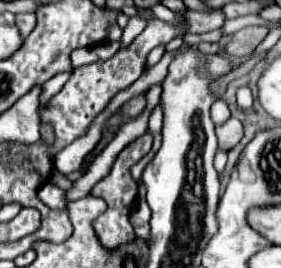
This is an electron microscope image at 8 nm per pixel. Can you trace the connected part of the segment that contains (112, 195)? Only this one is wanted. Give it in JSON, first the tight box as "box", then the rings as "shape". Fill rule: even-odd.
{"box":[92,134,152,252],"shape":[[[144,134],[140,138],[136,138],[134,142],[130,142],[116,158],[110,174],[106,178],[102,178],[94,188],[92,188],[92,196],[96,198],[102,198],[106,202],[106,212],[102,216],[98,216],[94,220],[94,232],[100,240],[100,244],[108,250],[108,252],[114,252],[116,248],[120,248],[122,244],[128,244],[128,242],[134,242],[136,240],[136,234],[132,230],[132,224],[130,224],[130,212],[132,212],[132,206],[136,202],[136,196],[138,196],[138,184],[132,180],[130,176],[130,168],[140,162],[152,148],[152,134]]]}

